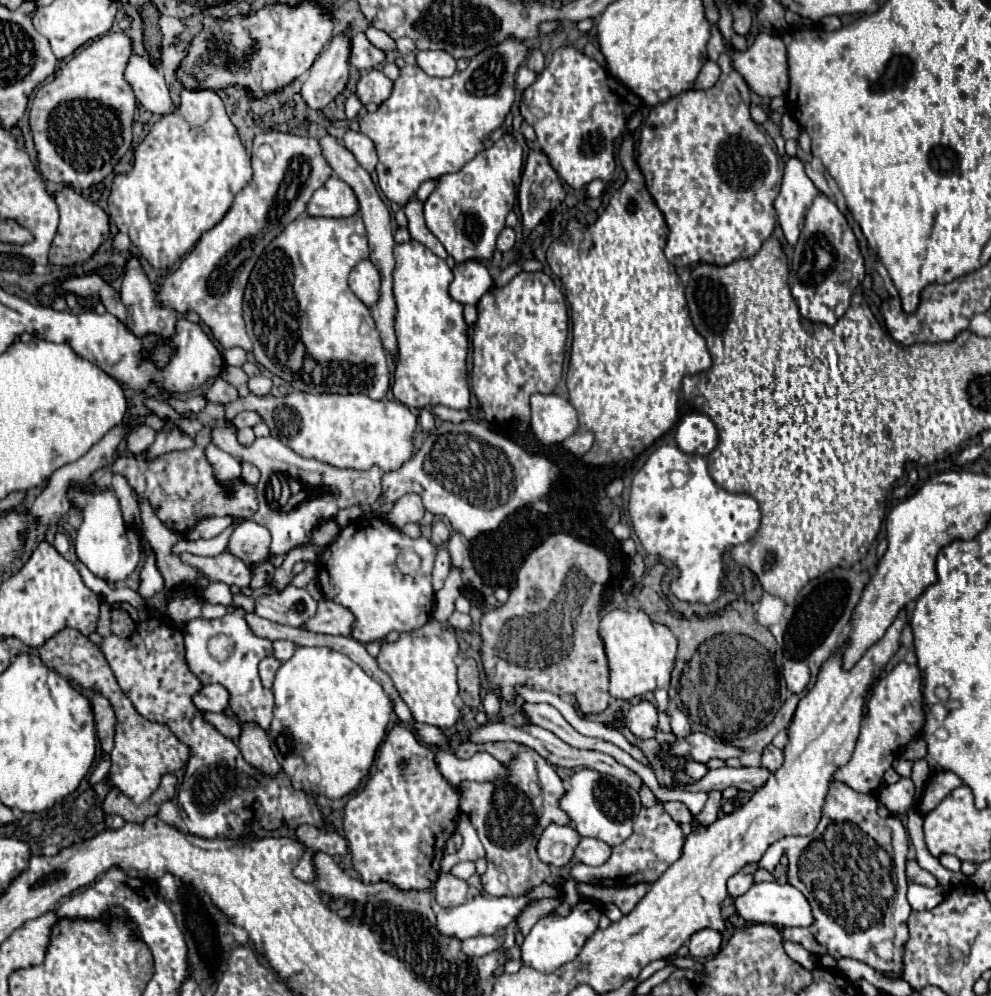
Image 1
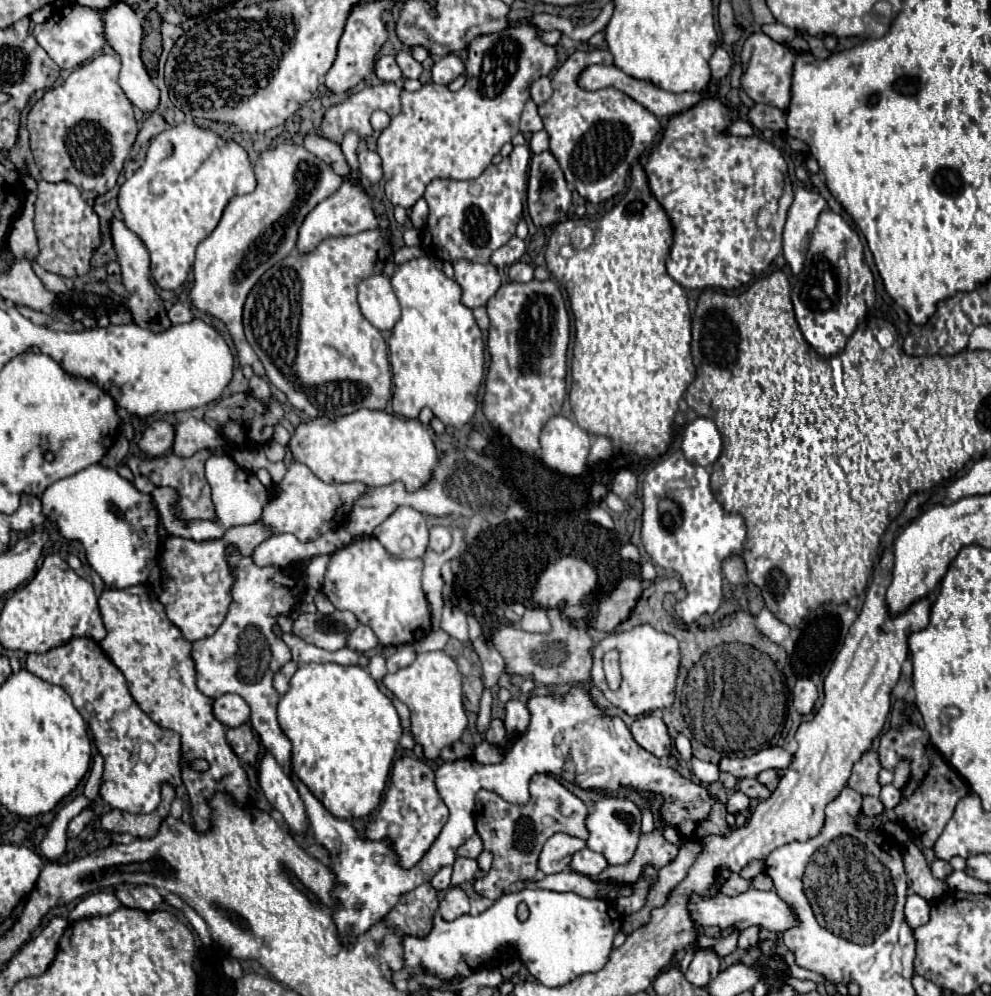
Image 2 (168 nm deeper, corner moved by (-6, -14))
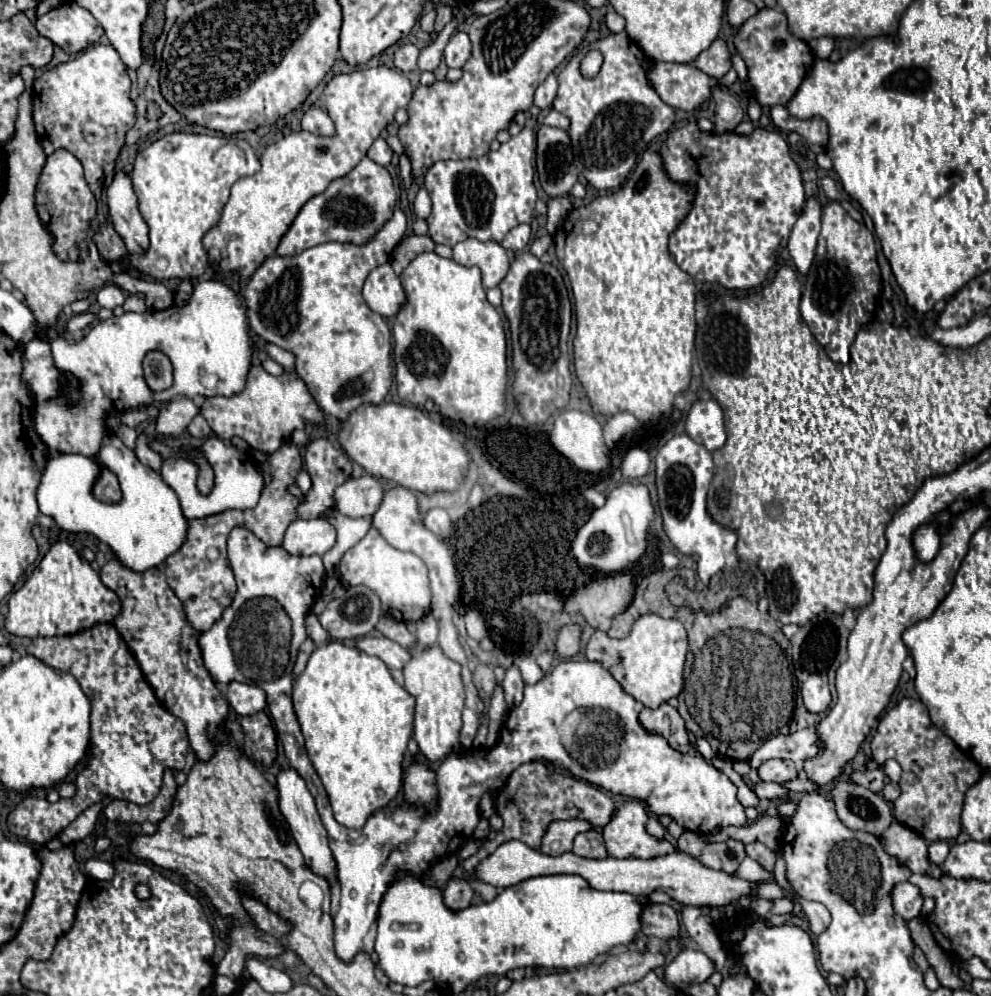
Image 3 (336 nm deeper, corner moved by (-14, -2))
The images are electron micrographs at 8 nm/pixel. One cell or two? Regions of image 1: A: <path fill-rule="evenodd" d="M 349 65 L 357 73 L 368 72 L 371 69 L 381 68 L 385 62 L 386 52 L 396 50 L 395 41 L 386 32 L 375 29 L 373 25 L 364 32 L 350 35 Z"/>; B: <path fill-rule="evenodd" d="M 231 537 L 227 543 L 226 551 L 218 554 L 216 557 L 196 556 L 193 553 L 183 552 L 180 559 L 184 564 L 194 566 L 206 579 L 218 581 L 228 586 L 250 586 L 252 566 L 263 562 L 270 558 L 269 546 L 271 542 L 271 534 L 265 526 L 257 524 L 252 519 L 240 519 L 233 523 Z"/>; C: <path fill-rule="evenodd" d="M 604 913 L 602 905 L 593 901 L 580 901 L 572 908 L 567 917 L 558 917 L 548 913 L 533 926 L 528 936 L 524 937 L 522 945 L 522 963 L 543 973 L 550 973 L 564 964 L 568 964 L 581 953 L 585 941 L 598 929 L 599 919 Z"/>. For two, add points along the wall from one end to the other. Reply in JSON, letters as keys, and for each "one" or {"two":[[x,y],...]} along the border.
{"A":{"two":[[364,32],[364,36],[371,44],[384,51]]},"B":{"two":[[226,551],[239,558],[251,567]]},"C":"one"}

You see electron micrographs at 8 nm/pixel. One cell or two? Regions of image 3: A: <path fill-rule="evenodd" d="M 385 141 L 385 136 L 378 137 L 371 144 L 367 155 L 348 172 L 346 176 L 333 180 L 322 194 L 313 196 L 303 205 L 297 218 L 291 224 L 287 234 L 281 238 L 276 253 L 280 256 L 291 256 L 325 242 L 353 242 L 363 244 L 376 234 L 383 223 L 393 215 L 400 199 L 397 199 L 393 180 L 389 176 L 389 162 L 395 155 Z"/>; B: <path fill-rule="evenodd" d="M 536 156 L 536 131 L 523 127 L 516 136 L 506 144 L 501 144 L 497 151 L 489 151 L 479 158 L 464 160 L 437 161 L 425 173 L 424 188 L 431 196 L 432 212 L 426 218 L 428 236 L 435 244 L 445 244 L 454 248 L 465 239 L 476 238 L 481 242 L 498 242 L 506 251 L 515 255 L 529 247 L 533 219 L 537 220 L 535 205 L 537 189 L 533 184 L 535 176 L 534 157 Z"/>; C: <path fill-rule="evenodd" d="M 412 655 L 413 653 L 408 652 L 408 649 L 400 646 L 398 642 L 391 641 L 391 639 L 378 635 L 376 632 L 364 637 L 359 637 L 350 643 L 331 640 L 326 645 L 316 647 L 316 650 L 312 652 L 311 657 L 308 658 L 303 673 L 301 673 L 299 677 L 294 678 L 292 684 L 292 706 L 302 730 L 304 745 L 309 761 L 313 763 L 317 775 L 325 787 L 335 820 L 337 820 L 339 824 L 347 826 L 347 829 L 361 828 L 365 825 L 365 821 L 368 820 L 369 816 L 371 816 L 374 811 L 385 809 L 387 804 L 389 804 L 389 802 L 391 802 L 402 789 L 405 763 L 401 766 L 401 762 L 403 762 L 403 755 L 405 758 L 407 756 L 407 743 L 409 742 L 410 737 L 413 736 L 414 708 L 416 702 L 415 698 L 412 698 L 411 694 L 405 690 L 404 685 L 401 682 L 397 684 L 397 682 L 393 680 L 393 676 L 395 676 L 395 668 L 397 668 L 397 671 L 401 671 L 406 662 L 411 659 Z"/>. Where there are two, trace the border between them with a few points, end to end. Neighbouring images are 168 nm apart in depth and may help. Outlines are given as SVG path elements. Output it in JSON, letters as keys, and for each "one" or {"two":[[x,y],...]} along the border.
{"A":{"two":[[365,155],[377,163],[388,168]]},"B":{"two":[[531,224],[529,222],[520,222],[504,236],[501,242]]},"C":{"two":[[350,642],[360,651],[378,657],[394,672]]}}

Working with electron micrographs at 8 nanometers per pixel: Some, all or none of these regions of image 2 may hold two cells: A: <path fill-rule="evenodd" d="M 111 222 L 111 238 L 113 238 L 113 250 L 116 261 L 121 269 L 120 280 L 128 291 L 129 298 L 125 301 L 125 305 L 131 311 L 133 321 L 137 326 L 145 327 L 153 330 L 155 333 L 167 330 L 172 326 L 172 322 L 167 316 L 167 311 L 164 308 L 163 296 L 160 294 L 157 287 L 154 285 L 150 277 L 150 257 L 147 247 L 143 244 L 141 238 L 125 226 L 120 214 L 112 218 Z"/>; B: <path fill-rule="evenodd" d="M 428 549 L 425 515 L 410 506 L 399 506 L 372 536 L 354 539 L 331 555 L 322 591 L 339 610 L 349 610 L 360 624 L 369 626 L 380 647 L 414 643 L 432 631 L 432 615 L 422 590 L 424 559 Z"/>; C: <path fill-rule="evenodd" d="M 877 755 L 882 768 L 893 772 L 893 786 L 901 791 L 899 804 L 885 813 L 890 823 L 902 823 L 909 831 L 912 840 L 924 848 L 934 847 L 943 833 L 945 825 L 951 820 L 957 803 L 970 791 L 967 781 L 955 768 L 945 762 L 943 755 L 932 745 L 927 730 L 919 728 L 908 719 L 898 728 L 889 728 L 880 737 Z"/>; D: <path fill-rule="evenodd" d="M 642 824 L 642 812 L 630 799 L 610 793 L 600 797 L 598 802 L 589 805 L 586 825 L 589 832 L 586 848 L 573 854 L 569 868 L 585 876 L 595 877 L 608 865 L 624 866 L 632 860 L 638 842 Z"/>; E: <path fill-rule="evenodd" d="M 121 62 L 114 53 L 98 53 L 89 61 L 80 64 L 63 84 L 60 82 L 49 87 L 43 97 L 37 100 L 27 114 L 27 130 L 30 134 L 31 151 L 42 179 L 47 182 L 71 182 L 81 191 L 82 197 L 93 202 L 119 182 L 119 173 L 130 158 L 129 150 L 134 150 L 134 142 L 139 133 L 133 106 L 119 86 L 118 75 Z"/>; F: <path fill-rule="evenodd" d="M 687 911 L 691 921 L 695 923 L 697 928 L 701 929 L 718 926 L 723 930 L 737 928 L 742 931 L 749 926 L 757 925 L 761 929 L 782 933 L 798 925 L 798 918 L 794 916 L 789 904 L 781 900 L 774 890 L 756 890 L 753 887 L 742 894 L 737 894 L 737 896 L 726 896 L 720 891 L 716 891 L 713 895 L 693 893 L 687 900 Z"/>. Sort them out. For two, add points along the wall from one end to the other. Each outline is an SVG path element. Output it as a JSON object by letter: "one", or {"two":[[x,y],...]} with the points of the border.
{"A":"one","B":{"two":[[372,536],[394,558],[419,558],[423,561]]},"C":{"two":[[893,772],[892,770],[903,759],[908,763],[910,769],[908,778],[900,789]]},"D":{"two":[[586,847],[600,853],[608,864]]},"E":"one","F":"one"}

